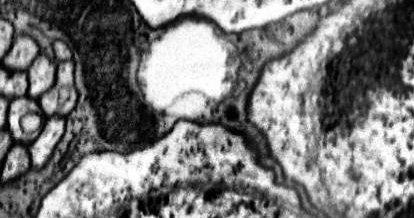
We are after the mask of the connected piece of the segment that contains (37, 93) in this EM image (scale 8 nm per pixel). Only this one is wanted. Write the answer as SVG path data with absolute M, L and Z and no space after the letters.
M40 53L28 69L28 81L28 97L38 101L56 83L56 65L44 53Z

